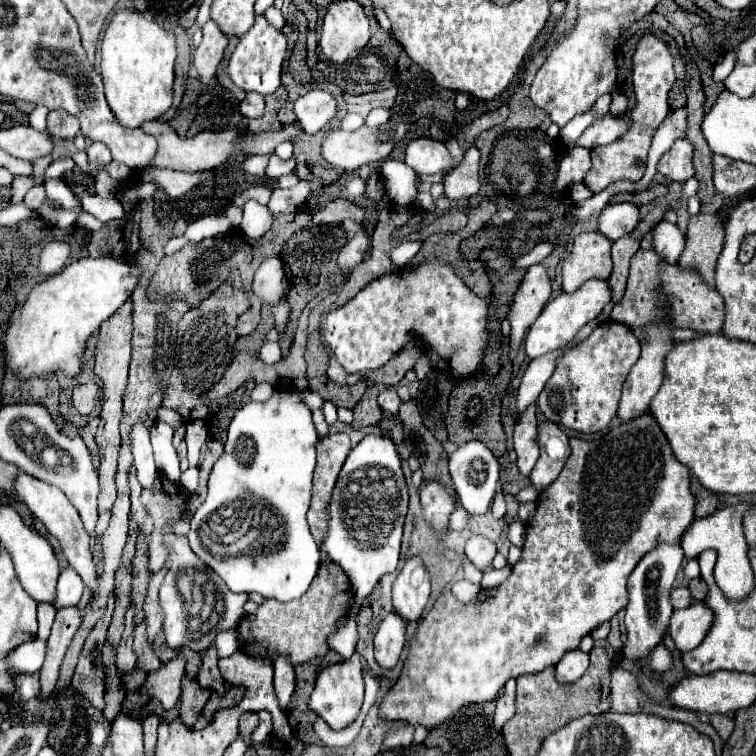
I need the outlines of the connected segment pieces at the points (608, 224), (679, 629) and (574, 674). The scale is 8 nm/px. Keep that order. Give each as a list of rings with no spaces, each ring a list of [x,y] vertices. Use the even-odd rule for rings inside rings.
[[[615,203],[615,205],[607,205],[601,211],[597,231],[609,237],[611,241],[617,241],[625,233],[631,233],[637,223],[639,223],[639,209],[635,205]]]
[[[695,603],[683,611],[675,611],[671,615],[669,635],[675,641],[677,651],[685,653],[695,649],[705,639],[711,621],[713,621],[711,609],[703,607],[701,603]]]
[[[575,649],[567,651],[561,661],[557,663],[557,681],[559,683],[573,683],[577,681],[589,667],[589,653]]]

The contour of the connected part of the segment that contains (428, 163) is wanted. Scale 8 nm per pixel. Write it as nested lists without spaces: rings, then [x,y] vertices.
[[[415,139],[405,151],[405,163],[413,167],[419,175],[449,173],[455,167],[455,161],[447,147],[435,139]]]

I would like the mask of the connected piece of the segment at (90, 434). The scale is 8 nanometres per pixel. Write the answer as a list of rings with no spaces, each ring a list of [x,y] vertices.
[[[91,421],[91,423],[87,423],[85,427],[73,427],[73,425],[69,425],[67,429],[63,429],[63,433],[67,433],[69,437],[79,435],[79,437],[85,441],[85,445],[87,445],[87,449],[91,451],[91,455],[93,455],[93,459],[95,459],[95,465],[97,465],[99,457],[97,457],[97,445],[95,445],[95,431],[97,431],[97,421]]]

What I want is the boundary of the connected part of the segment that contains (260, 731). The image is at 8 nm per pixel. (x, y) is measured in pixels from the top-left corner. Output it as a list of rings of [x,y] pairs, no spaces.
[[[261,711],[259,717],[261,717],[261,721],[259,721],[259,727],[253,731],[253,739],[251,739],[253,743],[265,741],[265,739],[271,735],[271,731],[273,731],[273,719],[271,719],[271,713],[269,713],[269,711]]]

